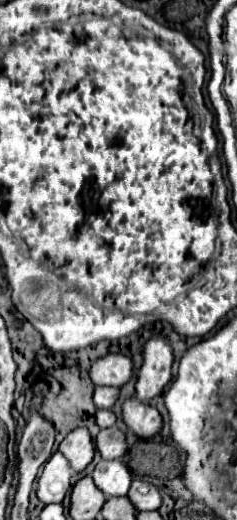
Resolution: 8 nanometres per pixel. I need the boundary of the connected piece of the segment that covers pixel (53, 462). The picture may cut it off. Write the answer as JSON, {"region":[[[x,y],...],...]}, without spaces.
{"region":[[[55,452],[51,460],[45,464],[45,470],[39,478],[39,486],[37,486],[39,500],[45,504],[61,502],[71,488],[69,480],[71,480],[69,462],[61,452]]]}

